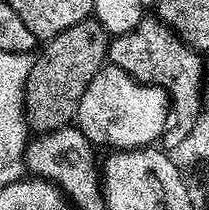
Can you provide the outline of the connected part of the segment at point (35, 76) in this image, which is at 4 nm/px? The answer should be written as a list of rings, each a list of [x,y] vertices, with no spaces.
[[[90,19],[75,23],[75,27],[67,27],[67,31],[48,38],[44,42],[45,50],[43,50],[43,45],[40,52],[32,58],[33,66],[26,83],[25,117],[28,128],[34,134],[50,133],[56,129],[63,129],[74,124],[79,111],[79,103],[83,99],[91,79],[95,79],[95,75],[99,70],[106,68],[110,40],[111,35],[101,26],[101,22]]]

